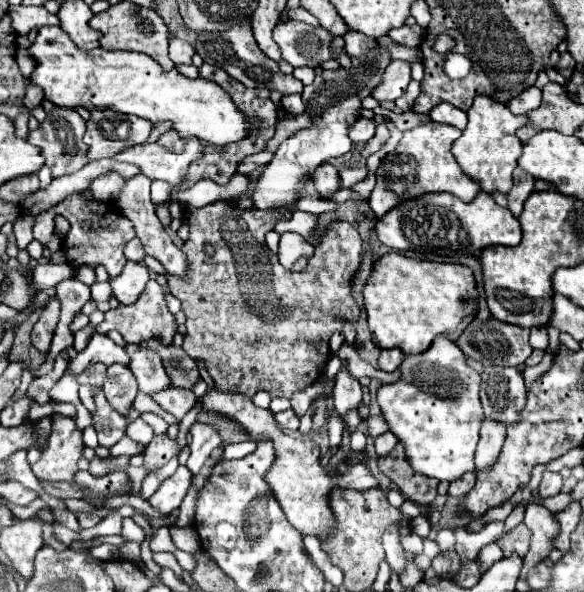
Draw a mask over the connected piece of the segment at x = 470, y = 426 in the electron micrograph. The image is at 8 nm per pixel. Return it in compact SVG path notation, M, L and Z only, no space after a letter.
M436 337L428 351L418 355L408 355L400 365L402 379L392 385L382 385L378 391L380 409L390 425L390 431L404 443L410 465L414 471L434 477L438 481L456 481L464 473L476 469L474 453L480 438L480 428L484 419L480 400L480 374L466 365L464 353L458 345L446 337Z

